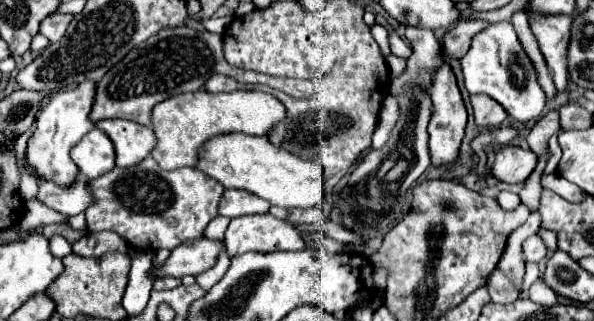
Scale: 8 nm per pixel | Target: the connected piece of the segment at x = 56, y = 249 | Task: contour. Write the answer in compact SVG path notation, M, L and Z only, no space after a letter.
M55 235L49 239L49 247L51 253L61 259L66 256L66 254L72 252L72 246L60 235Z

